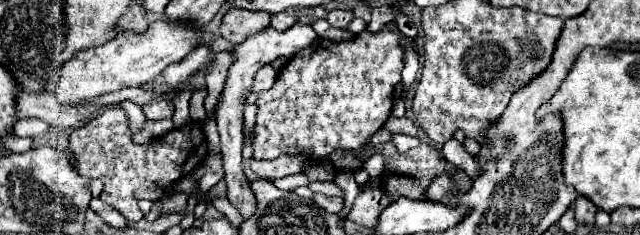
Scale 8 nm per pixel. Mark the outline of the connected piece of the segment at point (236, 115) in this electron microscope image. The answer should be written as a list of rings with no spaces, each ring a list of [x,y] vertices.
[[[297,22],[295,26],[291,26],[285,32],[277,32],[273,28],[263,30],[263,34],[253,34],[251,38],[247,38],[247,42],[241,42],[239,46],[233,46],[233,54],[235,54],[235,64],[229,68],[229,76],[225,82],[225,90],[219,98],[217,104],[217,112],[215,112],[215,120],[217,120],[217,128],[219,128],[219,136],[221,136],[221,154],[223,154],[223,168],[225,168],[225,182],[227,182],[227,198],[229,202],[243,214],[243,218],[249,218],[255,212],[255,196],[249,188],[249,180],[243,174],[243,158],[241,158],[241,150],[243,150],[243,110],[247,106],[247,94],[253,86],[255,74],[261,66],[271,64],[275,58],[285,56],[291,58],[295,56],[299,50],[307,48],[313,40],[317,38],[315,30],[307,24]]]

